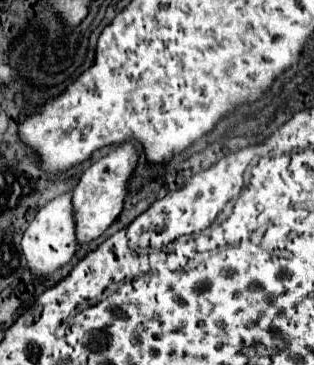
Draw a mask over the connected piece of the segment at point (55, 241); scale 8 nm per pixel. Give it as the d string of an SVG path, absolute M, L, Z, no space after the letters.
M72 192L56 196L54 200L50 200L46 206L38 210L36 218L24 232L22 250L28 260L28 268L36 276L52 274L54 270L70 262L70 258L76 252L76 218L74 218L74 206L72 206Z

